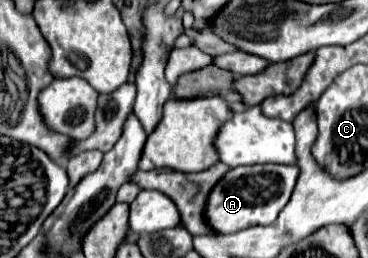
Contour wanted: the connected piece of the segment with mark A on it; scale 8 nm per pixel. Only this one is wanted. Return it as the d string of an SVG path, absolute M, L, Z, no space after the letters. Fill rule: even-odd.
M254 164L232 168L208 198L208 220L218 234L234 234L250 226L266 226L276 220L280 210L288 204L298 182L300 168L282 164Z

